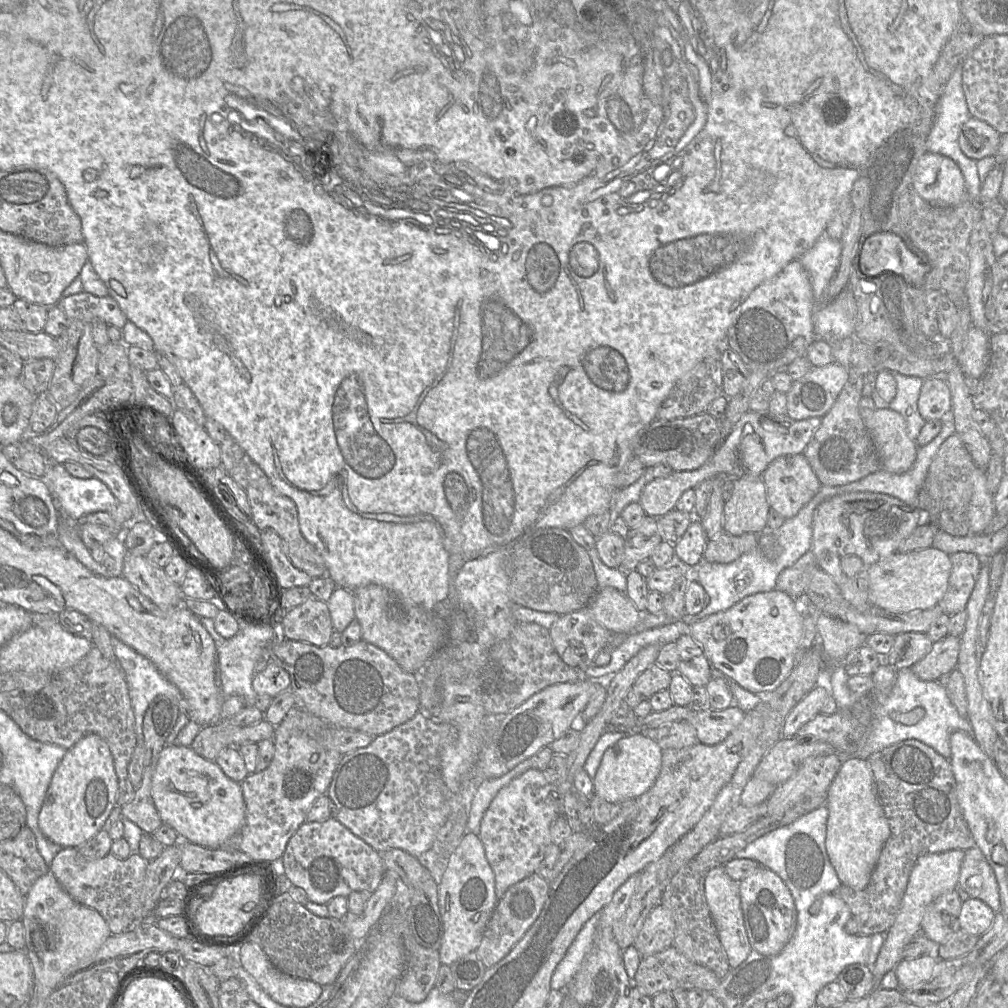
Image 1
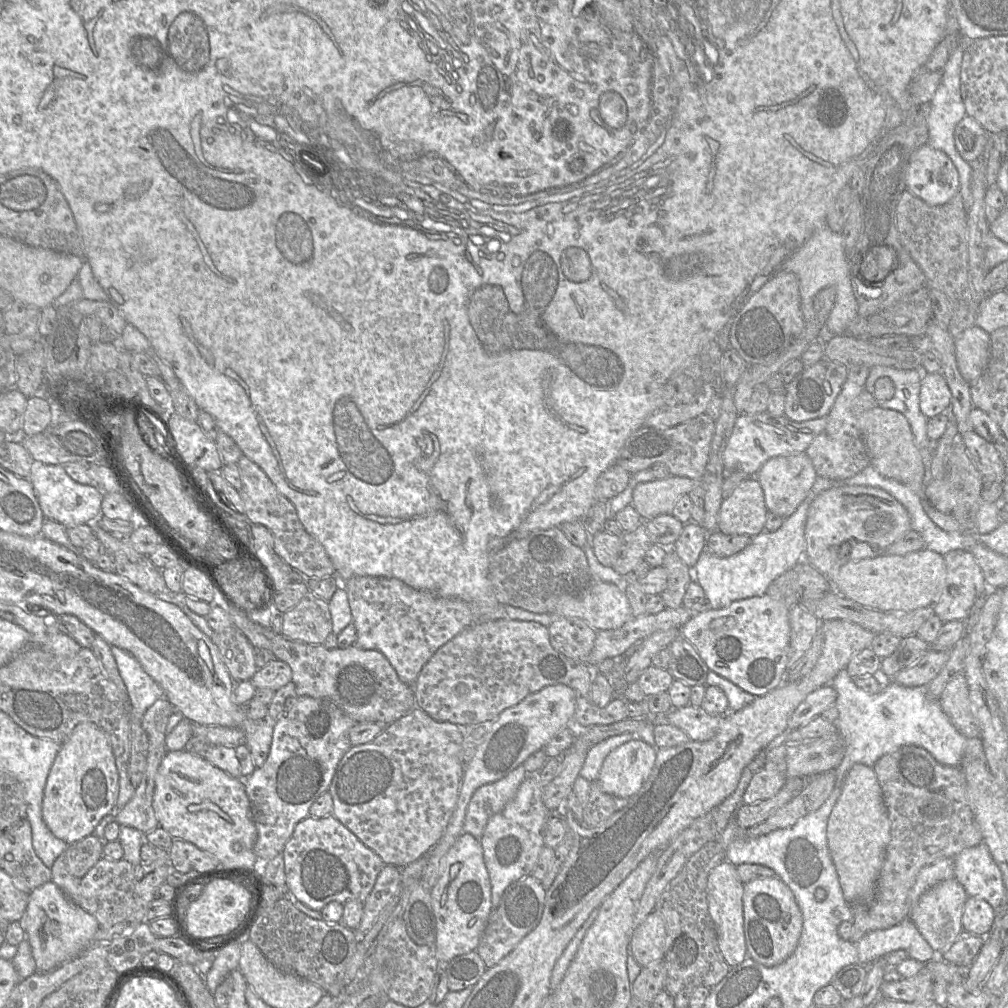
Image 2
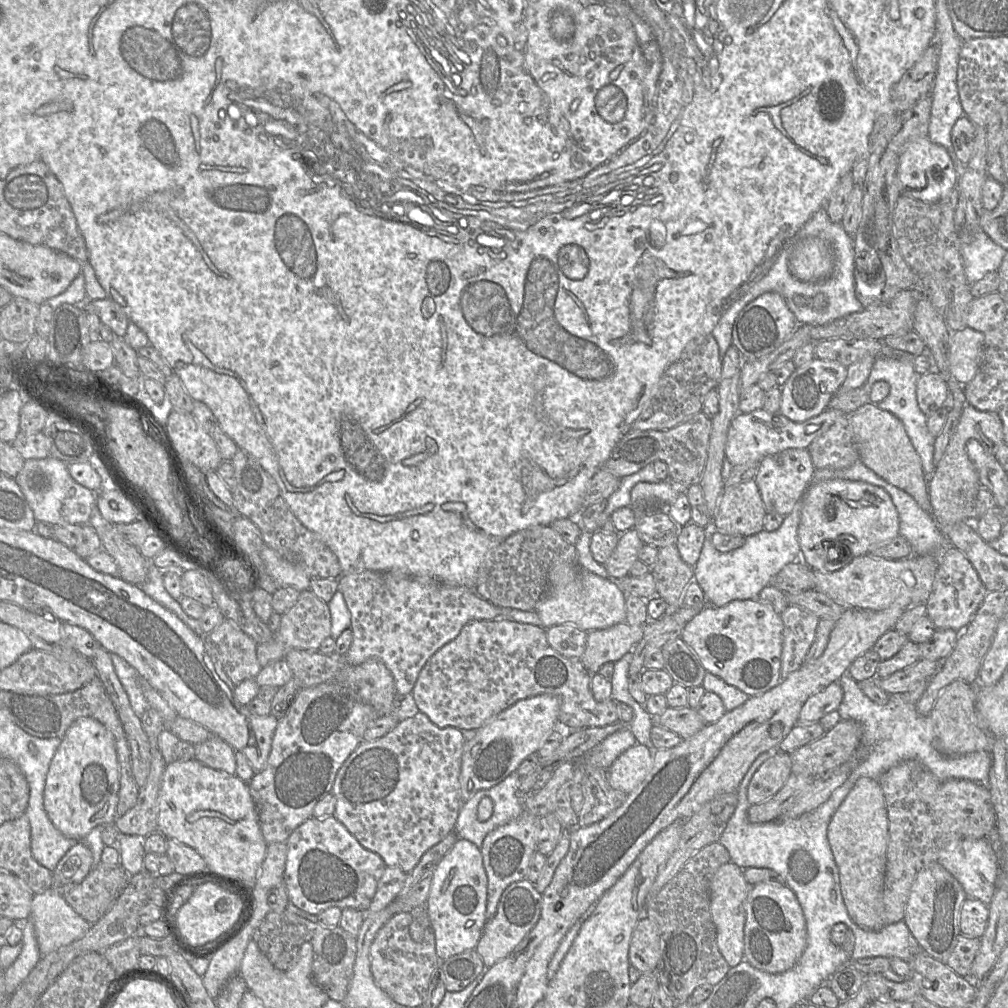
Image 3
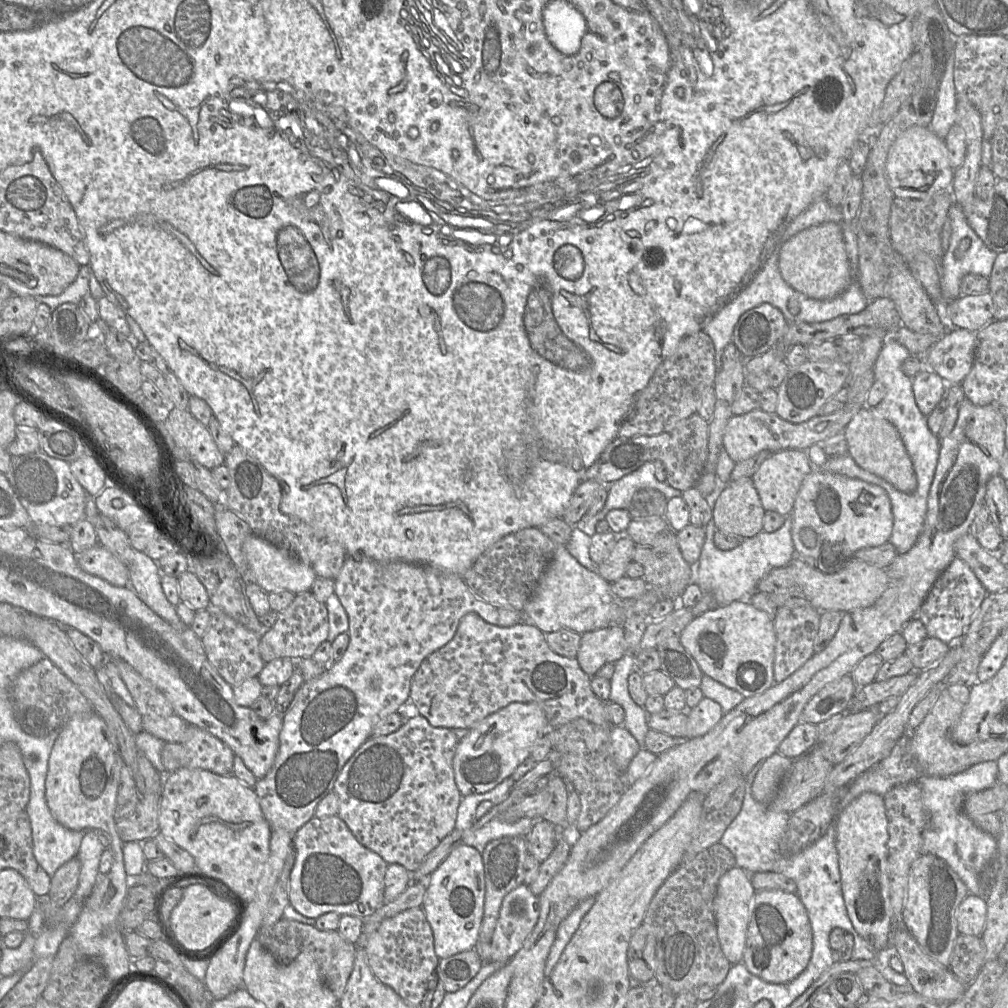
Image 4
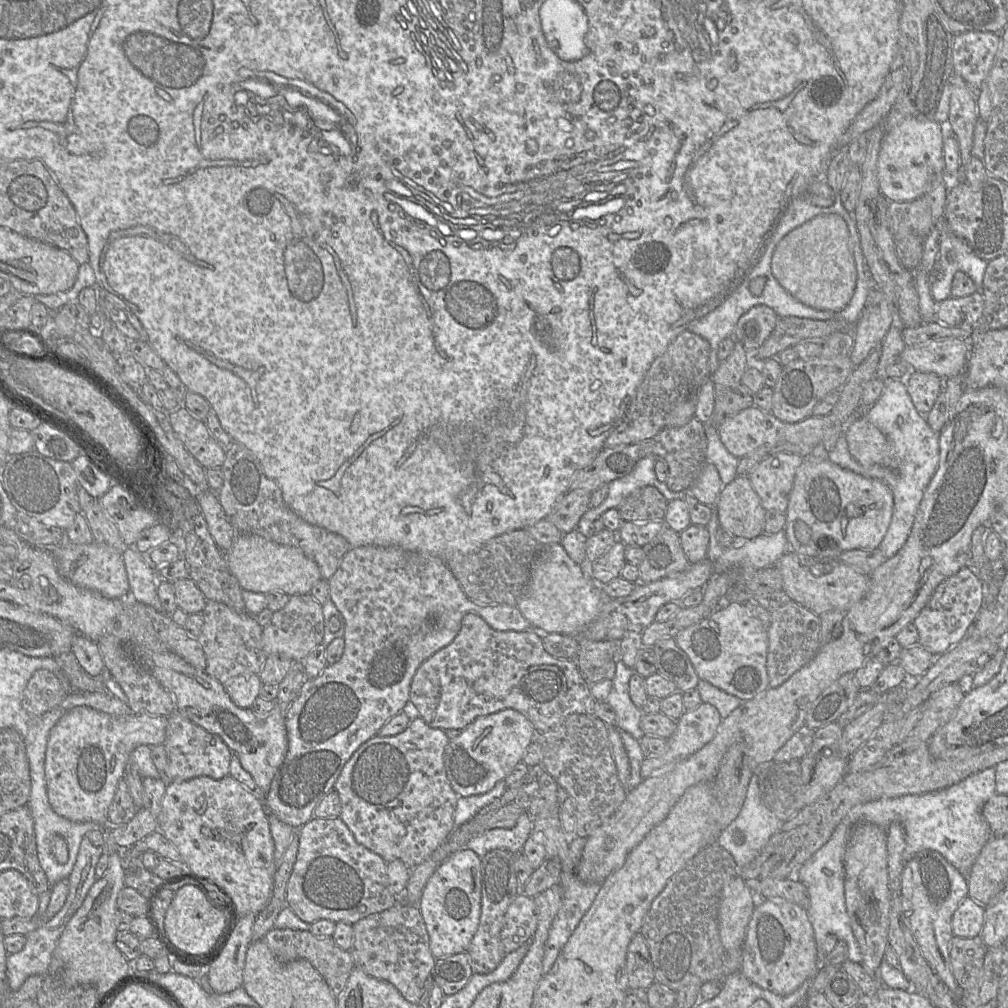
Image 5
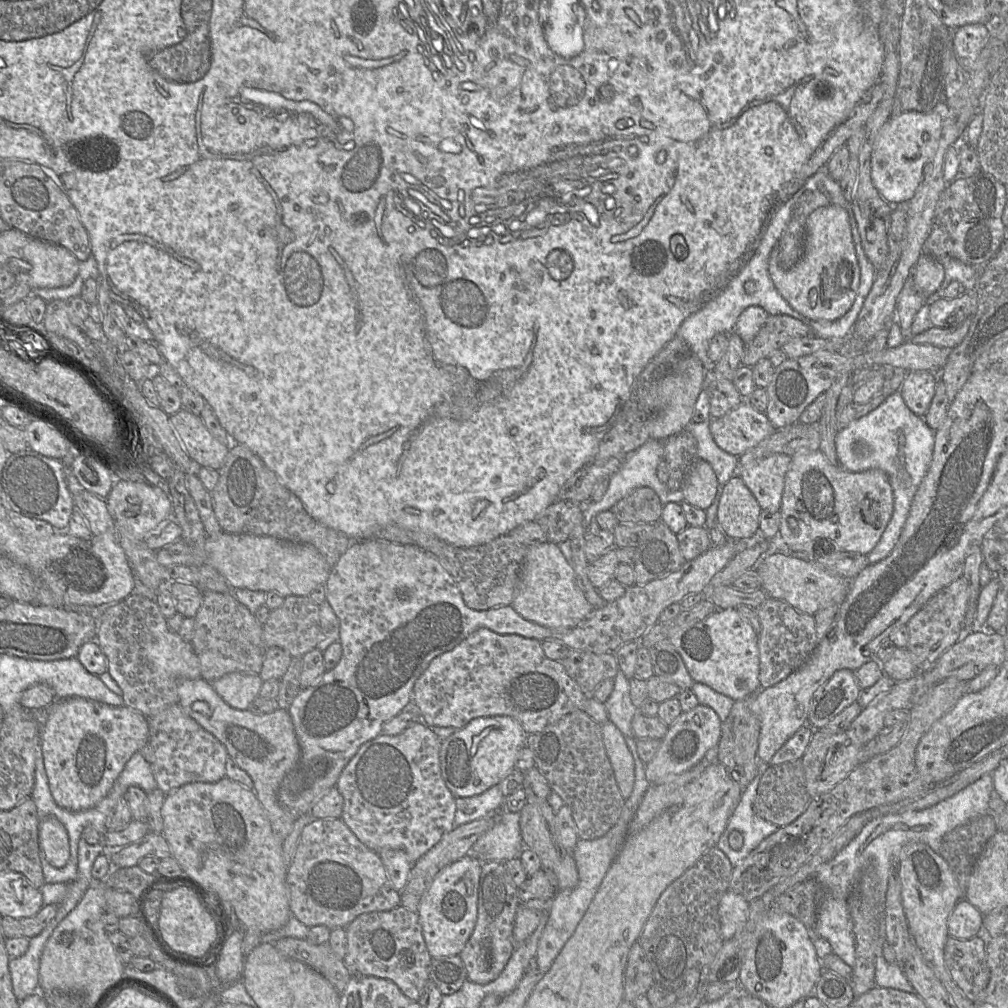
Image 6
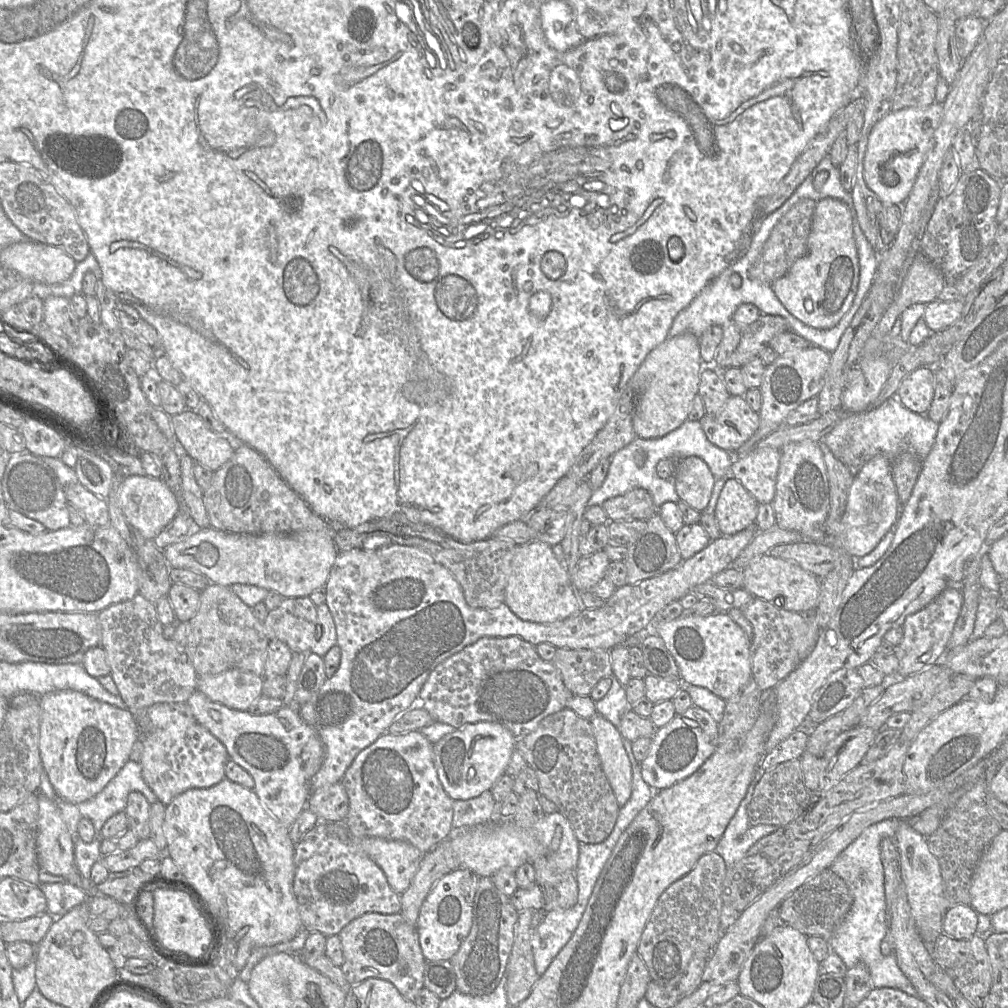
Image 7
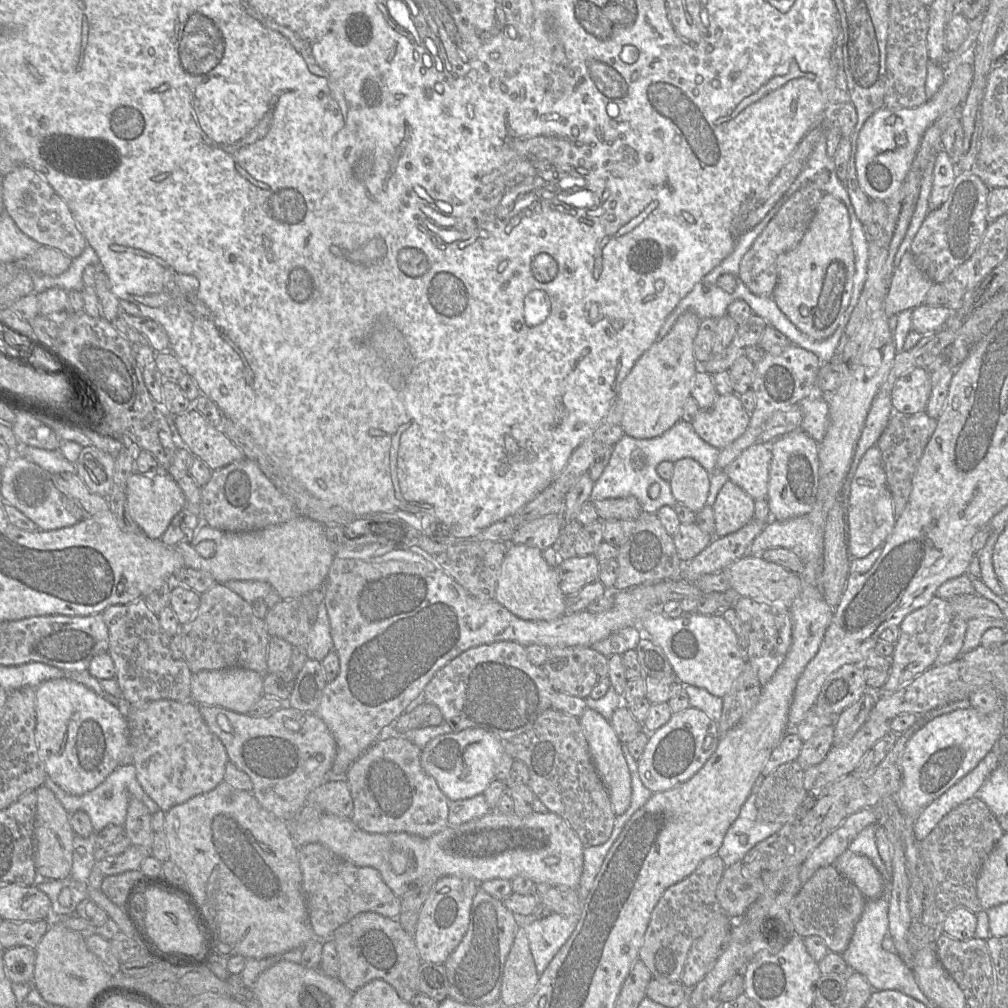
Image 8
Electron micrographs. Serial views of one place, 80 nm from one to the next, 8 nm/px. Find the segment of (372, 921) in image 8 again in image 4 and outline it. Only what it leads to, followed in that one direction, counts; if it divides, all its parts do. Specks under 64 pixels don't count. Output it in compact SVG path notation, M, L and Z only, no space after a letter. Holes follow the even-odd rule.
M411 908L382 921L368 937L365 952L369 967L380 982L391 987L409 1005L423 1003L427 982L430 975L436 972L440 959L435 954L433 932L422 908Z

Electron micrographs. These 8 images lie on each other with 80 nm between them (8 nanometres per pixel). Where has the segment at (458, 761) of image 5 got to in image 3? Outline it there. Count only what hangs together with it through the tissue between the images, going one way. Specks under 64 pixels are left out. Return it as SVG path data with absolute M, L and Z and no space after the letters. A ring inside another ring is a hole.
M540 694L517 701L477 729L473 739L463 748L460 789L461 803L479 790L491 788L516 771L522 761L537 753L558 722L560 702L557 697Z

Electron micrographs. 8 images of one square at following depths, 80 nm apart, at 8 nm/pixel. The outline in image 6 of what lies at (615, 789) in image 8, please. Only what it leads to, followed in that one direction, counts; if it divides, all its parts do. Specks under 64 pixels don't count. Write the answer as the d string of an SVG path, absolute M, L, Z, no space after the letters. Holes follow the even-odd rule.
M611 721L601 724L602 738L607 757L612 766L616 783L624 799L634 785L634 761L623 734Z

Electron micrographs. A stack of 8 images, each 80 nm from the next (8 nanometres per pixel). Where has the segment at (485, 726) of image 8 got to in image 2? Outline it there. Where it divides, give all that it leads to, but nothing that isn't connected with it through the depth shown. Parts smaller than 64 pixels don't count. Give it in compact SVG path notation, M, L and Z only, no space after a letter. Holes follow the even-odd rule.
M498 619L474 623L462 630L458 635L442 645L424 665L414 683L414 694L416 698L416 706L425 711L432 719L438 722L449 722L455 725L471 727L482 723L492 723L504 710L517 705L528 695L538 692L539 690L548 687L563 684L570 687L576 695L576 706L573 719L579 727L589 727L595 725L609 725L628 718L627 701L626 699L613 698L604 708L597 707L592 700L591 687L592 681L597 674L597 668L590 667L586 663L575 661L567 658L556 651L550 644L549 630L547 627L534 621L519 621L512 619Z

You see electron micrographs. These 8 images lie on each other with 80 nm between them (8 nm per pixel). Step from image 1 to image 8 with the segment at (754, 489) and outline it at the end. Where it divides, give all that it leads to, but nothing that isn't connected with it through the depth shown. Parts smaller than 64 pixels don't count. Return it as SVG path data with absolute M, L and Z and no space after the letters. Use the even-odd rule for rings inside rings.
M728 479L712 506L715 536L723 537L738 531L754 518L755 500L741 487Z

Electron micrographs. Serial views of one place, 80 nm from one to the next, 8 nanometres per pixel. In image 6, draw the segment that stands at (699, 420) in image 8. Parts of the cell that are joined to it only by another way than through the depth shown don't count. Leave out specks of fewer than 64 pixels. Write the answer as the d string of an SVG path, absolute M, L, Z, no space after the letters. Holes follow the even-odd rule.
M747 400L723 417L708 422L718 447L738 458L776 430L765 412L757 411Z

